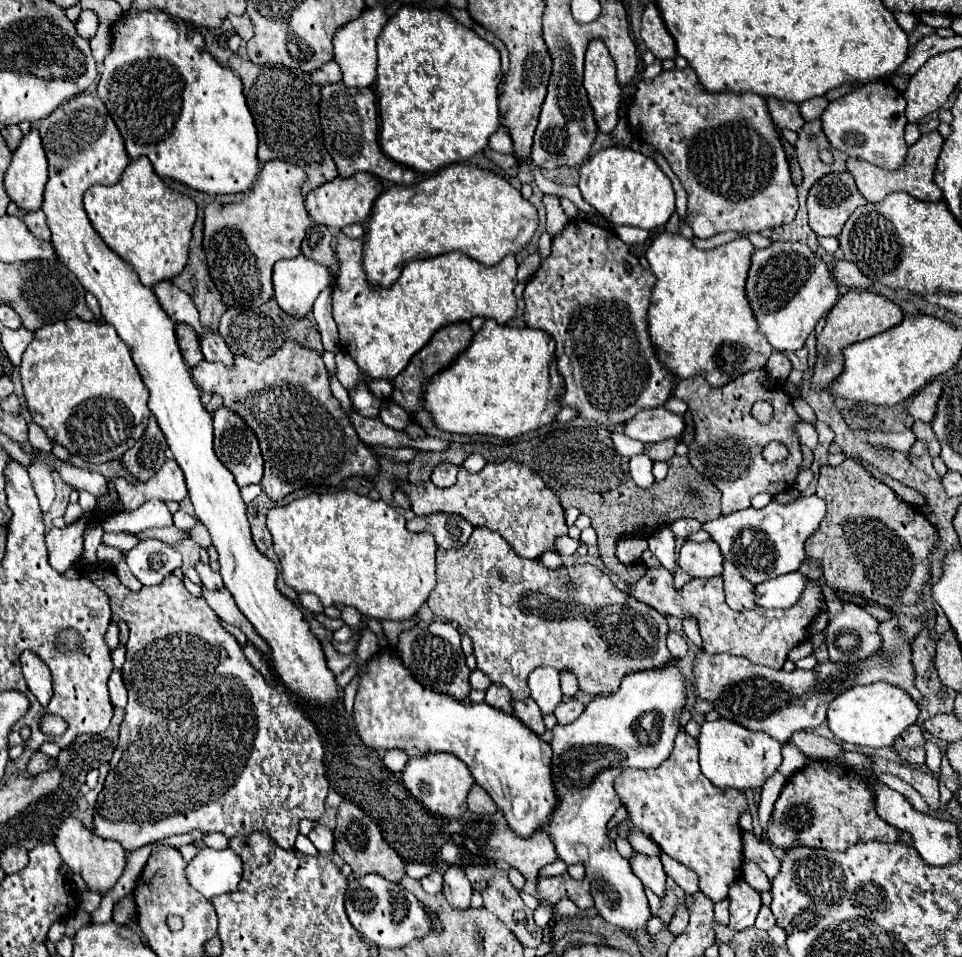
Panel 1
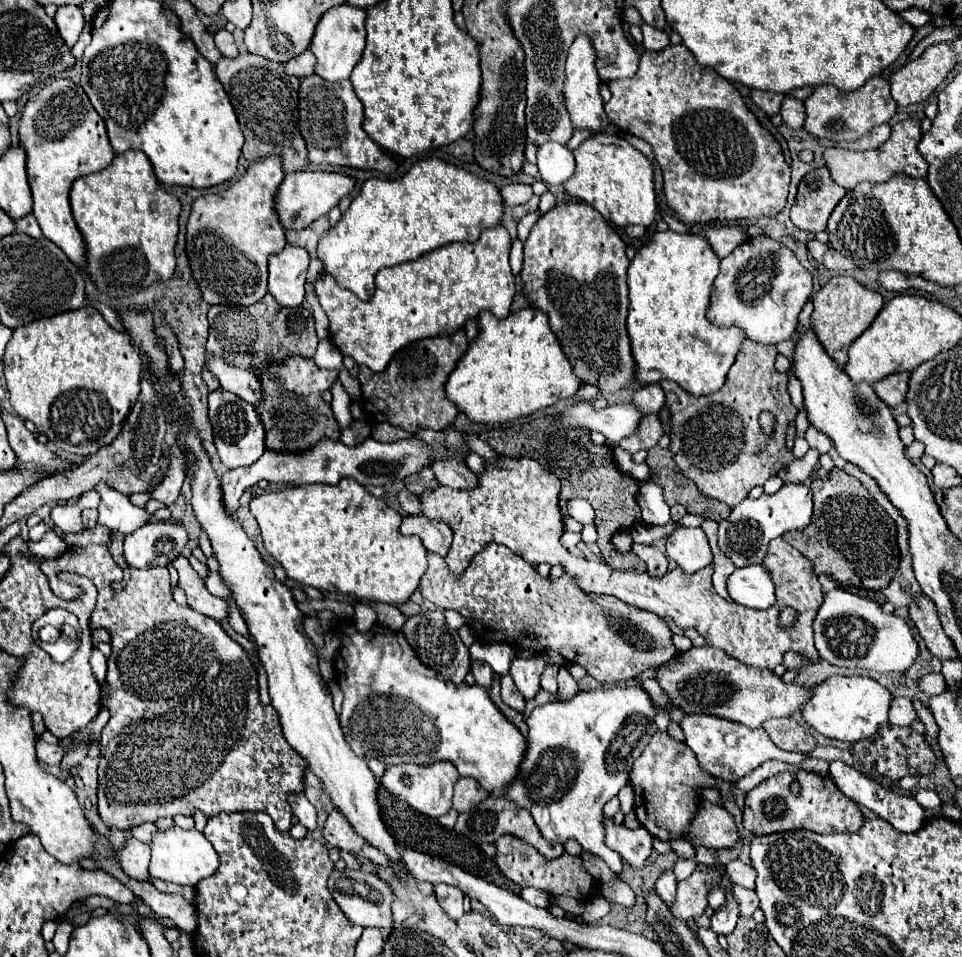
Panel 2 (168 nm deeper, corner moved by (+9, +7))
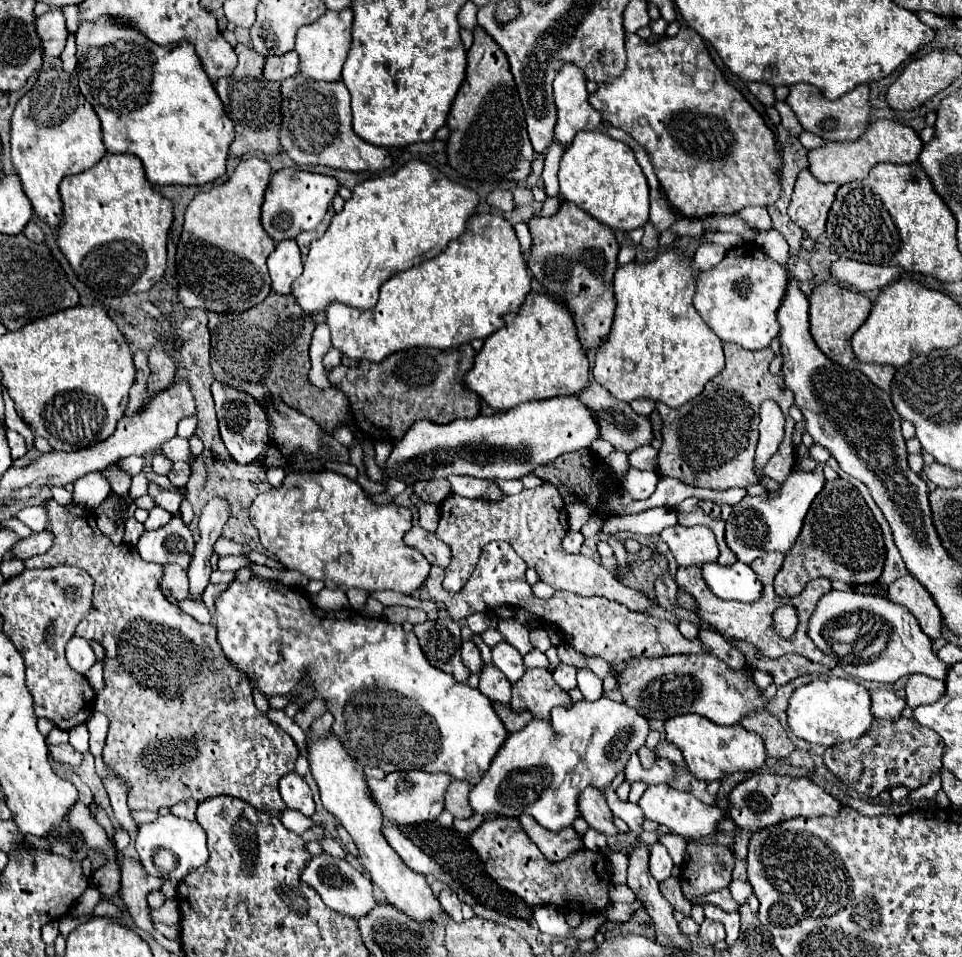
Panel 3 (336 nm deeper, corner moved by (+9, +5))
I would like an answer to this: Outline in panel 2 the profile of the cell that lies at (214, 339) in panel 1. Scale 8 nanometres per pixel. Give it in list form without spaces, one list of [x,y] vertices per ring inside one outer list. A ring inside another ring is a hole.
[[[211,353],[207,357],[207,369],[221,383],[221,389],[225,389],[253,405],[261,403],[261,385],[251,371],[243,371],[235,365],[227,363],[225,359],[217,357],[215,353]]]

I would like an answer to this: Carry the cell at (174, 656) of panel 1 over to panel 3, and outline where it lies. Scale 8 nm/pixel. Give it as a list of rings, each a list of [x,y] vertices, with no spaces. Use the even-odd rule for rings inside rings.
[[[53,499],[45,501],[43,507],[49,515],[47,531],[55,537],[53,547],[43,555],[25,559],[23,565],[27,569],[49,569],[63,563],[77,565],[95,581],[91,611],[81,619],[75,635],[105,647],[105,689],[95,697],[95,711],[109,717],[103,759],[131,785],[129,809],[157,811],[159,807],[171,807],[187,799],[201,801],[215,795],[233,795],[271,817],[281,815],[285,803],[279,797],[277,785],[283,775],[293,771],[299,749],[279,725],[257,711],[251,681],[225,659],[217,643],[217,629],[197,623],[177,605],[169,603],[159,589],[163,565],[143,563],[135,547],[113,545],[99,531],[93,511],[77,505],[77,513],[73,513],[75,505],[59,505]]]

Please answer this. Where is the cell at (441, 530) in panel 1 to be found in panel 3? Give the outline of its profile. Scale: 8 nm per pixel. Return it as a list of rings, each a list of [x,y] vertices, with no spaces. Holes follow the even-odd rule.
[[[415,525],[407,531],[405,535],[405,543],[413,549],[417,549],[431,565],[439,565],[439,567],[447,567],[451,561],[451,549],[439,541],[433,533],[425,531],[423,527]]]

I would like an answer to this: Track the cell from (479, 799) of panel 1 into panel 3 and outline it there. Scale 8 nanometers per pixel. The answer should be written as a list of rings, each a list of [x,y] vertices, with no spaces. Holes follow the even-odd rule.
[[[453,779],[447,793],[445,793],[445,809],[453,815],[453,817],[459,817],[459,819],[467,819],[473,815],[473,809],[469,807],[469,791],[471,791],[471,785],[465,783],[465,781],[457,781]]]

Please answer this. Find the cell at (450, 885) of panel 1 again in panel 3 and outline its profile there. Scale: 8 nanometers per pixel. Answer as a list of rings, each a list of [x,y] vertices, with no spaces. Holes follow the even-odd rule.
[[[443,889],[441,895],[439,895],[439,903],[443,905],[445,913],[447,913],[453,921],[457,921],[457,923],[463,921],[463,915],[461,915],[461,901],[459,901],[459,897],[457,897],[455,891]]]

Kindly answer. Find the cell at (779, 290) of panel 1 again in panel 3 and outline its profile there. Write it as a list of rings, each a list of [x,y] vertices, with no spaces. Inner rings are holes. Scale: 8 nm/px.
[[[743,243],[741,247],[729,249],[725,259],[717,267],[711,267],[697,275],[697,291],[695,291],[693,303],[695,303],[695,309],[699,311],[699,315],[703,317],[703,321],[717,333],[717,337],[721,341],[731,341],[731,343],[737,343],[751,351],[765,349],[771,343],[771,339],[779,335],[779,323],[777,323],[775,313],[785,295],[787,279],[789,279],[787,267],[783,267],[783,265],[775,263],[771,257],[767,257],[759,245]]]

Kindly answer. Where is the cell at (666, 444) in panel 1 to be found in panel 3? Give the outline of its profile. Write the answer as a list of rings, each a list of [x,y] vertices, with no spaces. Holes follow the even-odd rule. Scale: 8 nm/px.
[[[589,383],[581,393],[579,393],[579,401],[589,407],[589,411],[593,411],[595,415],[595,421],[599,425],[599,431],[601,431],[601,439],[609,441],[617,451],[625,451],[625,453],[631,453],[633,449],[641,447],[641,445],[649,445],[653,441],[653,429],[651,429],[651,423],[647,417],[641,417],[637,415],[629,403],[625,401],[617,401],[607,389],[603,389],[599,383]]]

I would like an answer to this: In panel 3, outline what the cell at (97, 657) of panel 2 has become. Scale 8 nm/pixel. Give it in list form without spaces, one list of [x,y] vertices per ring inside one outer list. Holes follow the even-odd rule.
[[[73,637],[73,639],[67,643],[65,653],[67,653],[69,665],[71,665],[75,671],[83,673],[83,675],[95,665],[93,649],[91,649],[89,641],[85,641],[85,639],[81,639],[81,637]]]

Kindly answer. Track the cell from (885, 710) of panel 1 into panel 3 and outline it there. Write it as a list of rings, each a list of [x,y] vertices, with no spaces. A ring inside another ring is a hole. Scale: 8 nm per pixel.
[[[815,679],[793,691],[787,705],[787,725],[795,737],[815,745],[833,747],[859,739],[873,723],[869,711],[869,691],[851,679]]]

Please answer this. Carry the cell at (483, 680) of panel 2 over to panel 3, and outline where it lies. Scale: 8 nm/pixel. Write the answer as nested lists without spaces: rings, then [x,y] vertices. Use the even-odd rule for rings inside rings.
[[[463,641],[463,645],[461,645],[461,659],[471,669],[471,673],[479,673],[481,667],[483,667],[483,659],[481,659],[479,649],[475,647],[473,641]]]

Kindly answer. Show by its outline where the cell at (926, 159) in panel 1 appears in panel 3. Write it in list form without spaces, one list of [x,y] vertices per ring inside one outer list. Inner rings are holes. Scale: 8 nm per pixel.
[[[877,119],[871,123],[871,127],[867,127],[867,131],[857,139],[857,141],[841,141],[841,143],[827,143],[823,147],[811,149],[807,153],[809,159],[809,171],[813,177],[817,177],[817,181],[821,183],[849,183],[855,179],[865,179],[871,171],[873,165],[883,163],[883,161],[891,161],[891,163],[913,163],[917,161],[917,155],[921,153],[921,139],[919,135],[907,127],[901,125],[897,121],[889,121],[889,119]]]

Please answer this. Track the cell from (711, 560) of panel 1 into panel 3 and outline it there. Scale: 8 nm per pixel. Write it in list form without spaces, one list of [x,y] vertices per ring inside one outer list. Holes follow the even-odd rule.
[[[669,527],[661,531],[661,539],[669,545],[677,563],[683,567],[717,561],[719,547],[715,535],[707,527]]]

